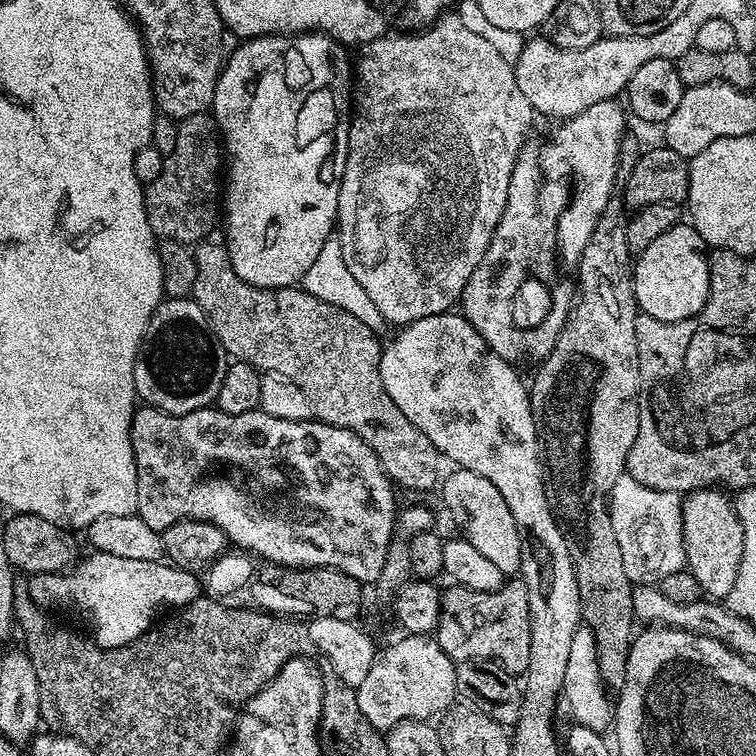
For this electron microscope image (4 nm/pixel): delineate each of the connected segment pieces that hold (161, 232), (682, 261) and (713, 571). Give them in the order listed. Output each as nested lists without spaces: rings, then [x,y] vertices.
[[[199,112],[185,116],[178,123],[178,142],[174,150],[165,156],[162,174],[154,178],[144,190],[146,218],[152,227],[152,233],[160,240],[173,240],[189,246],[207,241],[216,224],[216,207],[222,204],[222,137],[216,121],[208,112]]]
[[[691,223],[674,225],[635,257],[632,285],[637,309],[658,322],[682,322],[702,310],[708,301],[710,252]]]
[[[701,488],[683,501],[684,549],[687,571],[698,578],[698,586],[705,597],[723,601],[738,582],[738,566],[742,562],[744,527],[736,513],[736,505],[716,488]]]

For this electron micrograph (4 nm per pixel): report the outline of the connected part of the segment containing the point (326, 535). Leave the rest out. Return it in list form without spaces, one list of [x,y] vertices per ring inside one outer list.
[[[140,406],[132,415],[130,438],[138,478],[138,506],[135,515],[140,516],[142,522],[150,526],[150,530],[162,534],[180,520],[201,520],[218,526],[218,530],[222,530],[222,534],[226,534],[226,538],[235,547],[236,544],[240,547],[237,549],[267,560],[269,564],[281,564],[283,568],[333,568],[361,582],[374,582],[379,577],[382,564],[386,561],[388,544],[394,539],[398,528],[397,489],[384,473],[384,467],[380,465],[380,459],[376,457],[374,450],[370,450],[370,446],[362,442],[358,434],[333,424],[324,424],[315,418],[290,422],[286,418],[270,418],[270,414],[259,410],[235,416],[226,414],[215,406],[209,406],[194,410],[190,414],[175,416],[169,412],[159,412],[157,408]]]

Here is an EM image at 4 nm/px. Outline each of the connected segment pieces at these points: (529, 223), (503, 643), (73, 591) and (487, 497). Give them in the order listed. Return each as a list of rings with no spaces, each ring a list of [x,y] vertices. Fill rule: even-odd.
[[[531,146],[521,151],[516,159],[514,174],[508,191],[508,201],[504,207],[502,218],[492,235],[486,254],[482,254],[482,262],[478,262],[478,270],[470,274],[470,282],[466,282],[466,290],[460,295],[458,304],[464,315],[482,334],[482,338],[490,346],[494,354],[503,360],[517,362],[523,356],[529,356],[533,362],[547,358],[550,350],[554,350],[556,340],[560,336],[564,323],[568,321],[568,313],[572,311],[574,292],[568,288],[556,288],[552,293],[554,314],[551,314],[537,328],[516,328],[513,317],[514,296],[522,282],[530,276],[539,264],[548,264],[552,260],[552,251],[557,251],[556,223],[567,208],[570,192],[560,184],[544,184],[540,188],[540,160]]]
[[[509,579],[493,592],[470,592],[459,586],[443,589],[440,602],[440,620],[434,629],[438,646],[457,664],[467,660],[494,660],[501,664],[511,676],[523,677],[530,666],[530,598],[526,594],[524,581]]]
[[[97,551],[91,555],[65,571],[32,576],[26,595],[45,610],[61,608],[80,616],[81,622],[92,631],[91,639],[98,648],[121,648],[133,644],[157,623],[156,615],[163,608],[179,610],[201,599],[202,584],[197,573],[184,572],[160,560],[138,562],[137,559],[117,558]]]
[[[456,468],[448,477],[443,477],[438,493],[444,499],[448,512],[454,523],[460,527],[459,535],[476,547],[489,562],[494,562],[498,570],[505,574],[516,574],[520,571],[520,535],[514,522],[514,514],[510,514],[510,506],[506,506],[506,498],[498,494],[498,486],[494,482],[486,482],[482,474],[474,474],[465,468]]]

